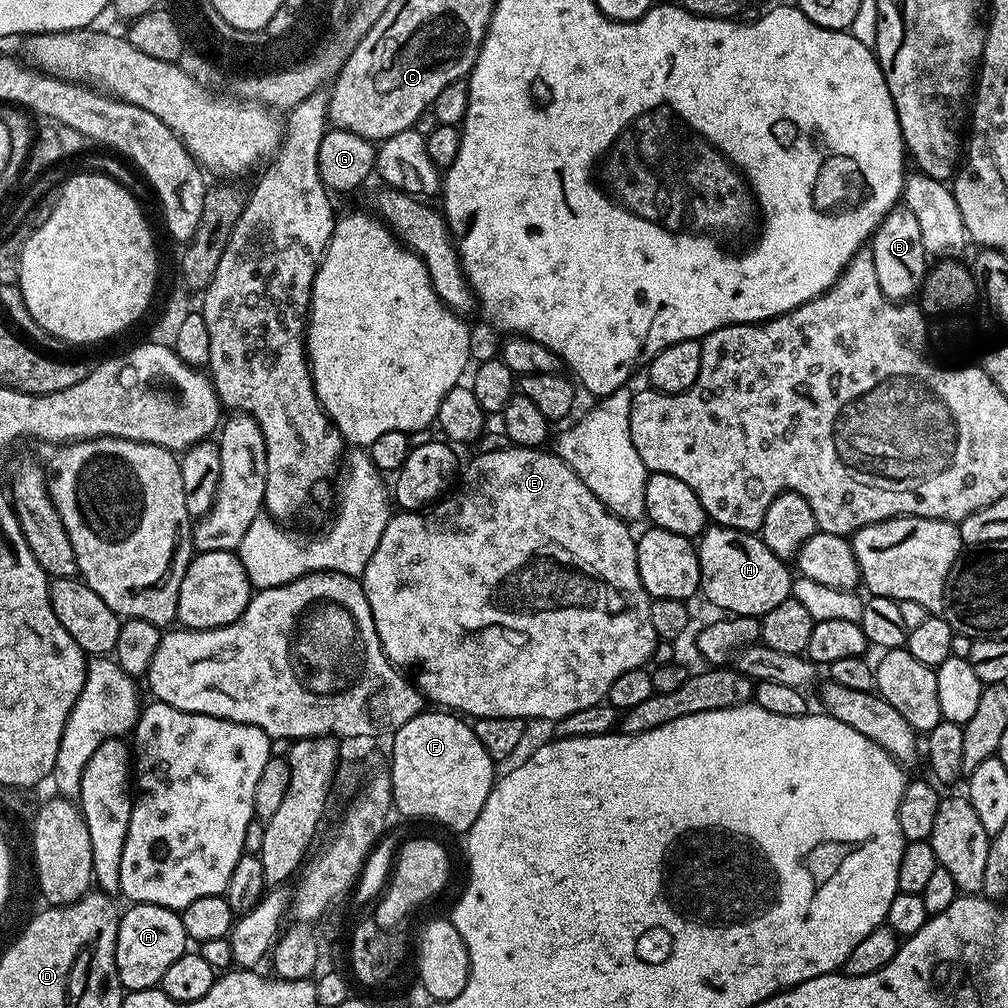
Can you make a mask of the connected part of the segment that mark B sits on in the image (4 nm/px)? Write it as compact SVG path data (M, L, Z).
M897 206L884 217L870 241L870 251L878 284L891 300L904 302L921 291L925 282L930 257L922 246L922 234L918 222L909 208Z

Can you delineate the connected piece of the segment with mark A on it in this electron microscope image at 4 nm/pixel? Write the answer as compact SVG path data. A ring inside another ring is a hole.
M132 904L129 909L121 915L118 926L116 969L123 988L128 992L137 992L157 987L162 974L166 974L170 965L184 955L190 941L180 921L179 911L153 904Z

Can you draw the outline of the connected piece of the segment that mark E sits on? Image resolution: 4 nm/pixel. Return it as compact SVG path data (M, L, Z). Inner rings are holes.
M509 446L473 455L473 460L465 468L463 465L462 475L447 498L431 505L427 511L397 511L388 521L386 530L382 530L382 542L378 542L374 558L366 562L362 583L384 653L397 668L407 673L412 683L431 703L432 700L436 703L433 705L441 709L451 710L456 714L468 714L464 712L472 708L472 684L476 684L480 716L555 722L578 710L586 710L601 703L620 675L626 674L626 670L645 667L651 661L652 651L658 641L654 622L650 622L652 600L642 586L642 578L638 574L637 537L634 532L632 536L628 529L631 527L613 514L592 493L590 486L586 486L586 482L582 482L582 478L578 478L578 474L574 474L574 470L566 466L566 462L562 462L559 454L555 451L544 451L548 450Z

